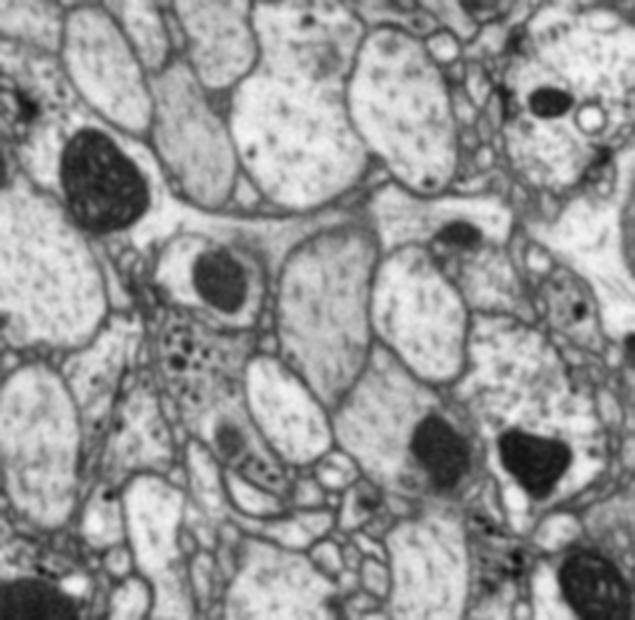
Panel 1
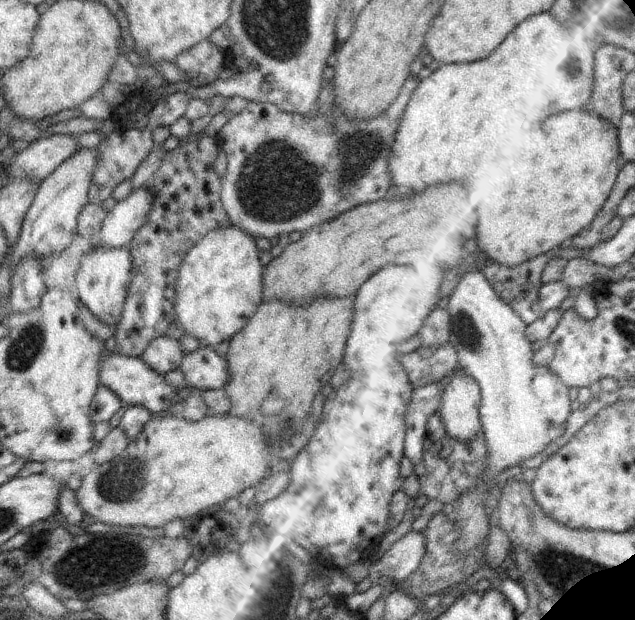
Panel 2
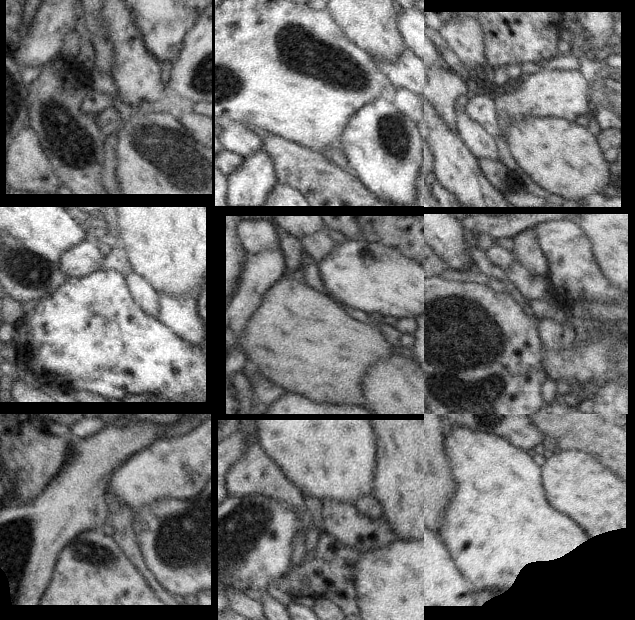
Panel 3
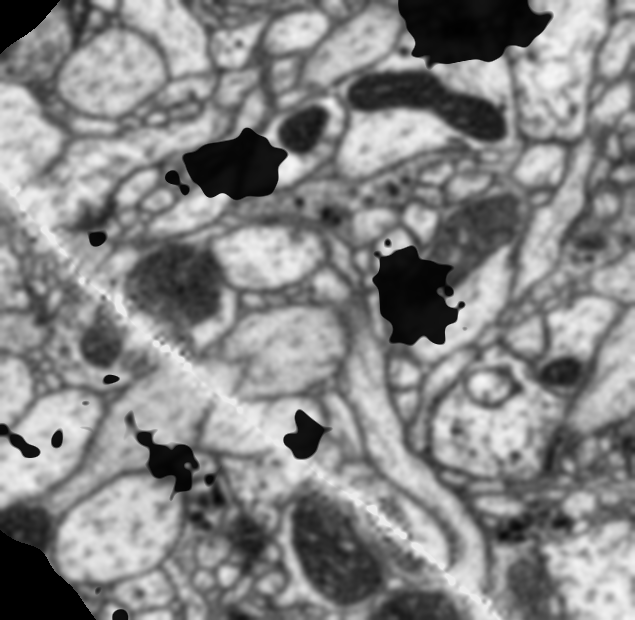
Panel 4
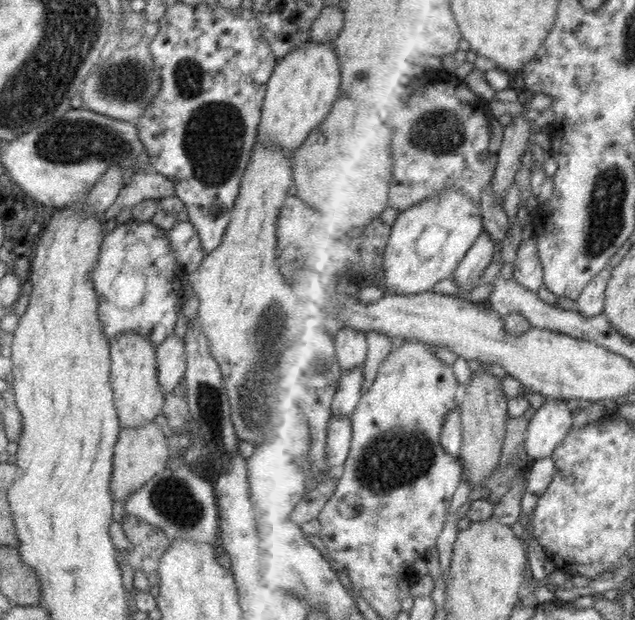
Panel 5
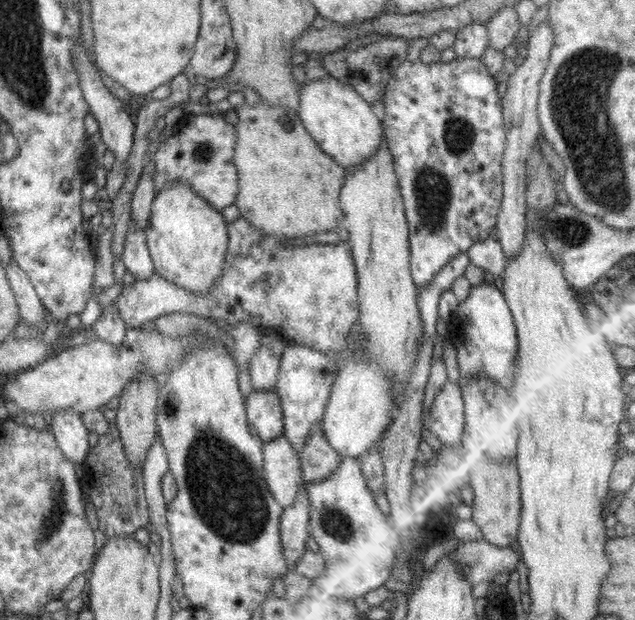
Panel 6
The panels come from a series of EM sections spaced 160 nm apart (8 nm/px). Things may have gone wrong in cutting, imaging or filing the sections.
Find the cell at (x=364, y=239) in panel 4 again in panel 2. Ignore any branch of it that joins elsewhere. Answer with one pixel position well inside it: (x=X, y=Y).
(x=162, y=354)

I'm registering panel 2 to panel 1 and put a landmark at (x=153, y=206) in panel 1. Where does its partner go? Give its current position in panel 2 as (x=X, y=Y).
(x=287, y=75)

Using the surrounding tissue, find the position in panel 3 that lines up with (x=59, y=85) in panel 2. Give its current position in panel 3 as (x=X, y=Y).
(x=516, y=126)

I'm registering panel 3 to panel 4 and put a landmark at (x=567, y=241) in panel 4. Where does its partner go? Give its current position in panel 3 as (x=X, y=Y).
(x=102, y=163)

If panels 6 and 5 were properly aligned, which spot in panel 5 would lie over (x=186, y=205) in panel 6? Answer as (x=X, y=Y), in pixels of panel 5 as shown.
(x=440, y=187)

